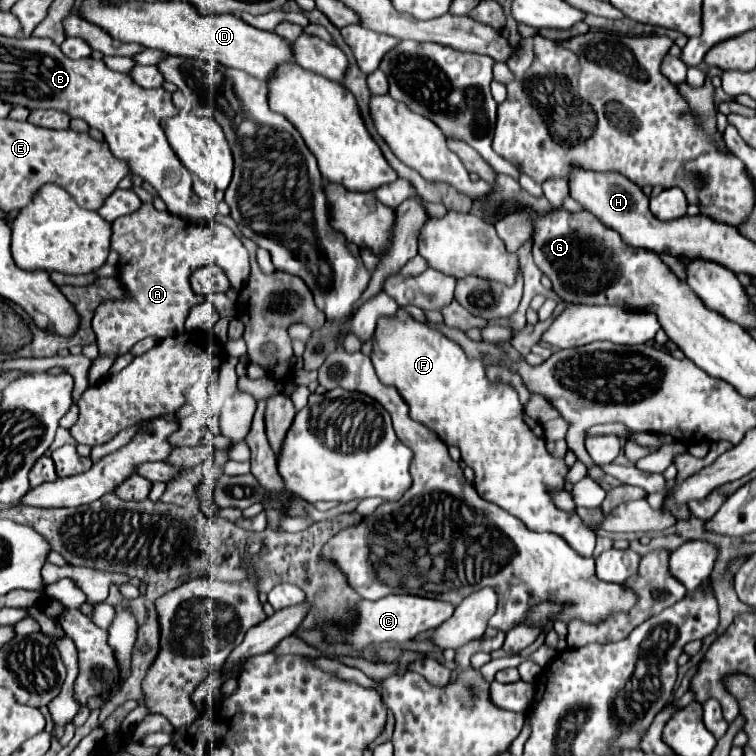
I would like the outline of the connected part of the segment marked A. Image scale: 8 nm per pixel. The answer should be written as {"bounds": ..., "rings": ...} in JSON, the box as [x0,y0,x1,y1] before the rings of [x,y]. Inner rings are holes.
{"bounds":[92,204,250,354],"rings":[[[142,204],[134,216],[122,216],[112,224],[112,248],[120,254],[120,282],[128,290],[126,300],[98,306],[92,328],[102,354],[126,354],[138,340],[156,336],[176,336],[184,332],[184,320],[192,306],[204,302],[190,290],[188,276],[200,266],[220,266],[232,288],[242,288],[250,276],[248,250],[228,226],[188,224],[170,212],[158,212],[152,204]]]}

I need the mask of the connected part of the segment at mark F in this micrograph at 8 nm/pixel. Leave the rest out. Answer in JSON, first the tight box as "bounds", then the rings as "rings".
{"bounds":[370,308,596,558],"rings":[[[400,308],[394,316],[384,316],[382,320],[378,320],[370,358],[374,362],[376,374],[382,380],[382,384],[394,386],[402,396],[402,400],[408,404],[412,420],[424,424],[442,442],[460,448],[464,464],[474,470],[474,488],[484,500],[494,502],[502,510],[514,514],[530,530],[558,534],[570,544],[570,548],[574,548],[574,552],[580,552],[580,556],[586,558],[592,556],[596,546],[595,531],[586,528],[586,524],[582,524],[576,512],[564,512],[556,508],[546,492],[548,486],[564,488],[564,476],[568,468],[564,460],[556,460],[554,456],[548,454],[540,424],[536,422],[534,426],[530,424],[518,400],[518,394],[510,384],[488,382],[484,366],[478,360],[468,360],[464,350],[456,342],[448,340],[436,328],[416,322],[404,308]]]}

